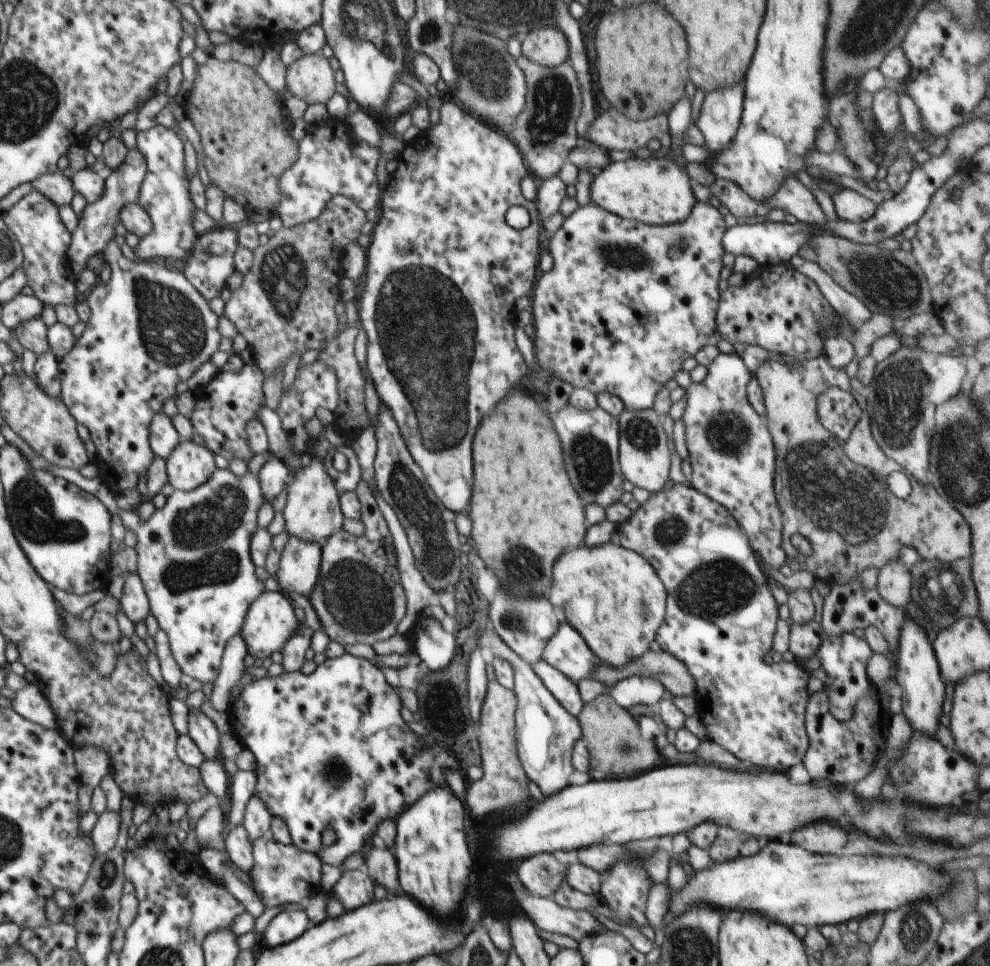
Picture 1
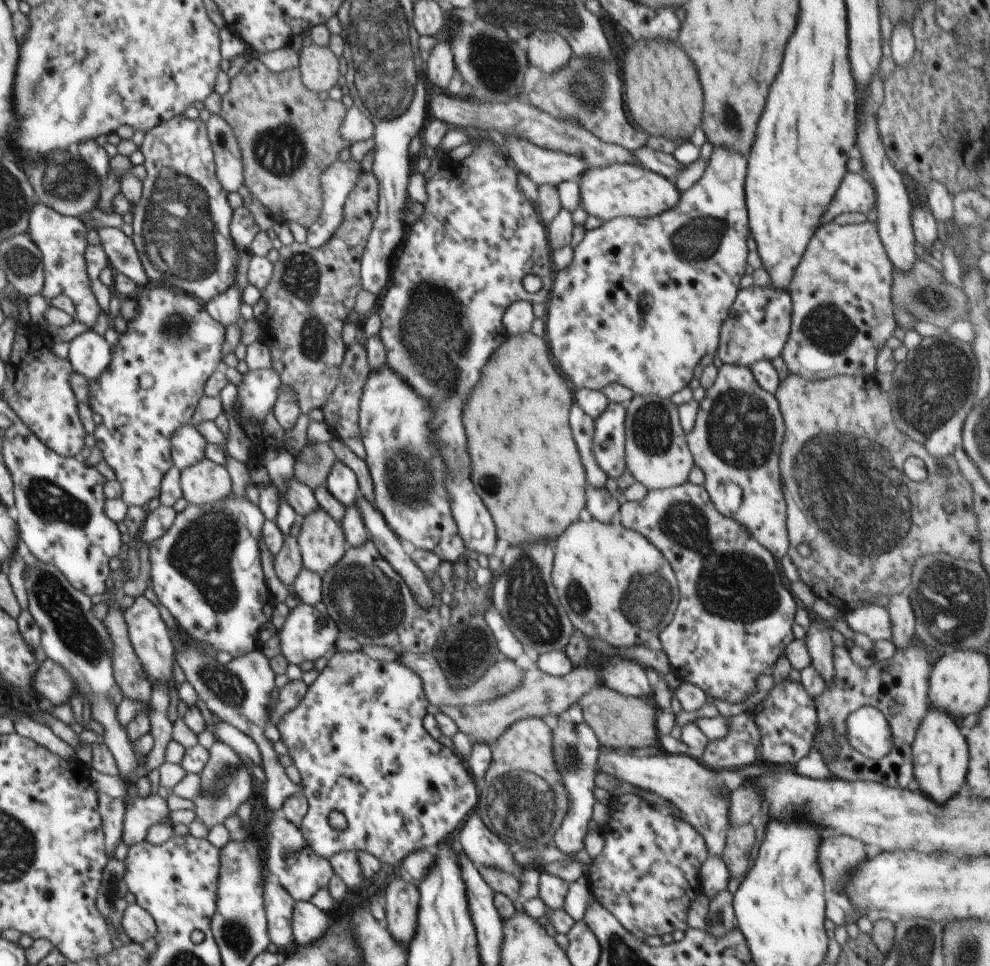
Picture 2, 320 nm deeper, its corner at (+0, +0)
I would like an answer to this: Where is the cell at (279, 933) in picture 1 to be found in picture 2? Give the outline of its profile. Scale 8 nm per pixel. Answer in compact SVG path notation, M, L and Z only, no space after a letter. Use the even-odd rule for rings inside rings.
M298 901L292 912L292 936L300 946L310 946L330 928L328 913L320 911L309 901Z

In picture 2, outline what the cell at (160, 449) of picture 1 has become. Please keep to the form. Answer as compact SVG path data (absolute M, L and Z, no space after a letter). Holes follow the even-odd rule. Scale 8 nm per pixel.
M194 424L180 426L170 438L170 456L173 467L182 471L205 458L206 448L204 436L198 432Z

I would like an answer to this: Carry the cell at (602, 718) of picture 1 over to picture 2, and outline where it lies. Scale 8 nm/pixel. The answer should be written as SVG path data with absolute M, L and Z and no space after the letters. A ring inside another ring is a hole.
M598 684L577 702L582 708L585 724L594 730L594 735L598 736L597 740L602 747L634 750L658 746L657 707L651 699L622 696L608 686Z

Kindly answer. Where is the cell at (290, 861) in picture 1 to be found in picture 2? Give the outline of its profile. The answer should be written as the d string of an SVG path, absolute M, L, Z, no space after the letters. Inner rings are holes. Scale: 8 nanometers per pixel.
M278 810L272 816L270 824L266 826L265 836L267 839L266 861L264 866L266 874L272 874L279 880L295 902L310 901L320 889L327 888L332 879L333 870L329 860L320 858L306 846L306 840L299 828L290 824L286 816Z

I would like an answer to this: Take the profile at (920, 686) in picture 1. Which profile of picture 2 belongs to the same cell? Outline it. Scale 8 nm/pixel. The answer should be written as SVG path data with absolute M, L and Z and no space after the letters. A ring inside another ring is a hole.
M931 703L920 720L920 726L916 730L916 737L912 744L913 753L913 778L918 780L919 790L922 790L928 798L932 798L936 804L946 804L950 796L958 794L964 786L964 778L968 773L969 747L966 738L960 733L954 718L936 708Z

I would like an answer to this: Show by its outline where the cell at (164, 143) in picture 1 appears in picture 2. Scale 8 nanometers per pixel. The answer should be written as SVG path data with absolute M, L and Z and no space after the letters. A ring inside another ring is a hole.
M182 115L176 116L148 130L139 150L145 158L146 178L142 181L140 202L131 210L134 217L132 240L138 258L151 284L190 293L205 304L236 282L236 267L239 265L239 252L229 230L233 209L226 198L229 193L216 178L206 124L200 119L188 120Z

